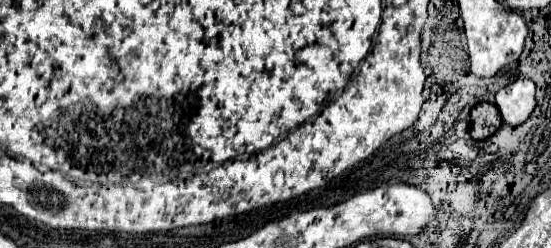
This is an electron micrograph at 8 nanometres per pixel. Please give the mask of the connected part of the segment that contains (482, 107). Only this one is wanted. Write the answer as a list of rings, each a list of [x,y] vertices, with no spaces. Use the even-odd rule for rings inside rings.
[[[481,101],[471,109],[471,129],[469,135],[477,141],[483,141],[491,137],[501,125],[501,115],[499,109],[493,103]]]

